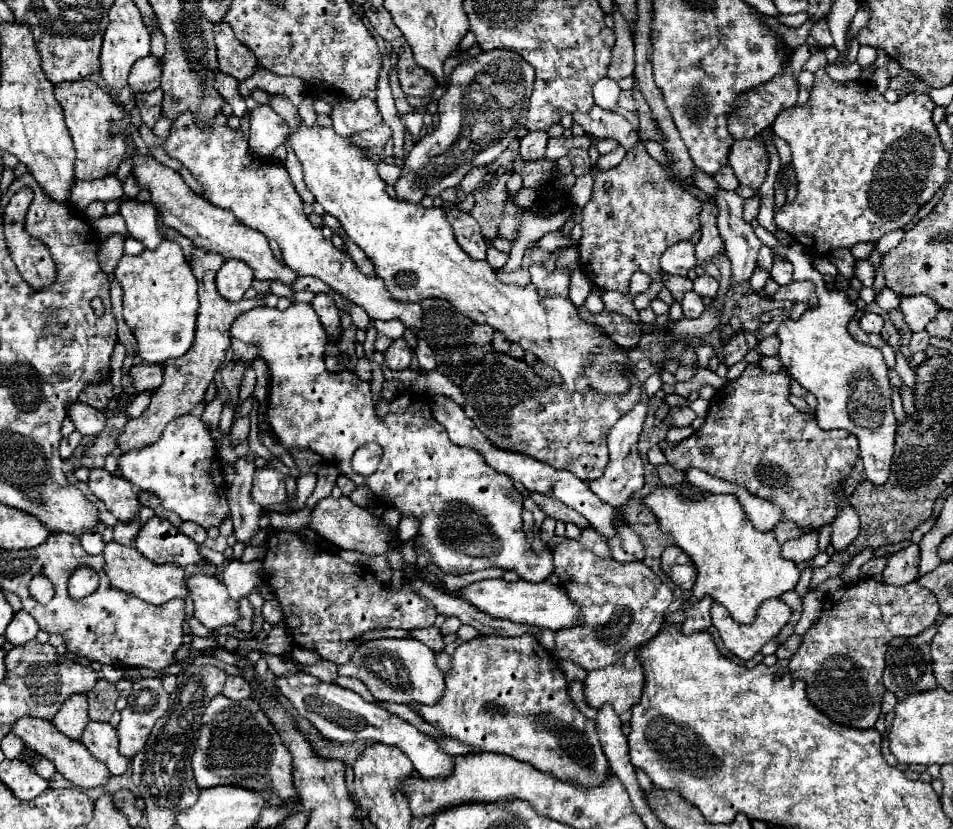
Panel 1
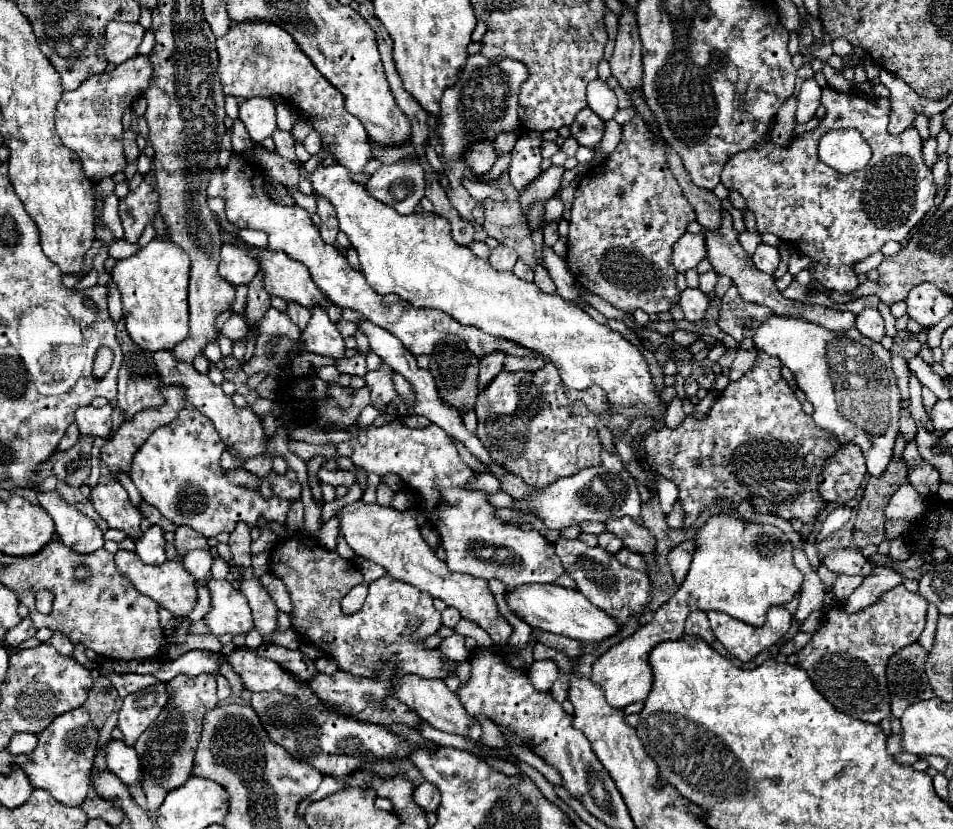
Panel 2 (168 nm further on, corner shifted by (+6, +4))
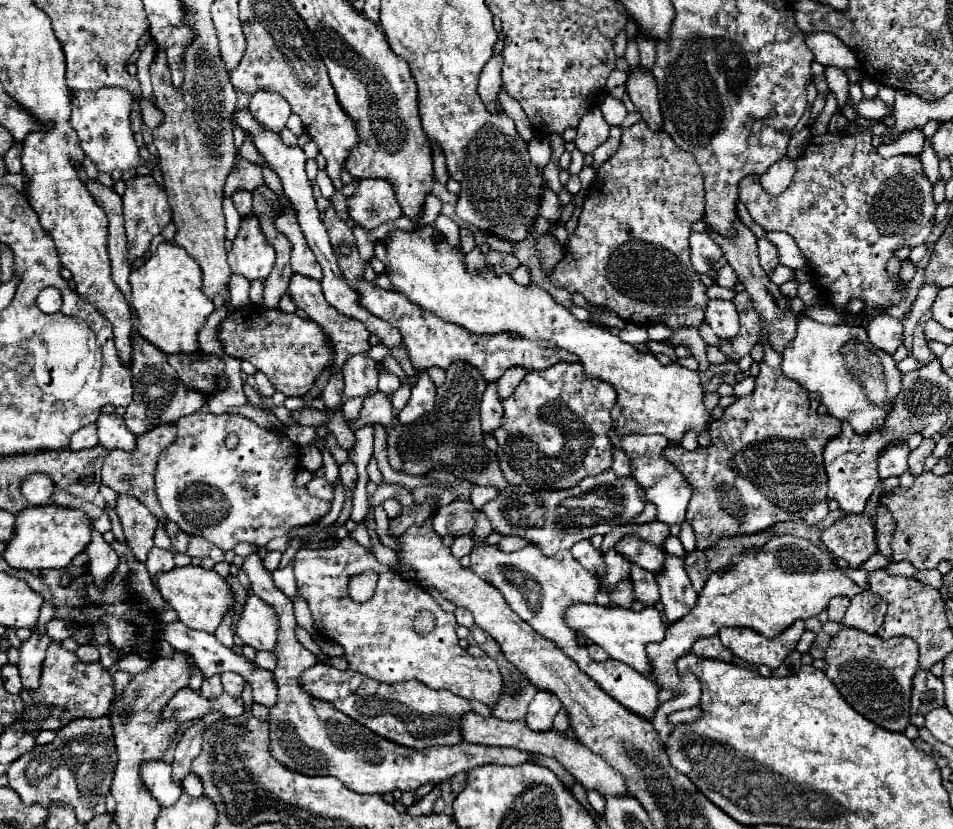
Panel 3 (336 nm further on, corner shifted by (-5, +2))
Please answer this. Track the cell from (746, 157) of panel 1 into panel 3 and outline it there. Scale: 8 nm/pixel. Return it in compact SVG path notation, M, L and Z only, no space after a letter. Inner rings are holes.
M872 126L848 134L812 136L804 154L796 160L796 174L792 184L776 198L772 198L760 184L756 174L742 178L738 184L740 200L746 204L750 216L768 232L786 232L794 238L802 254L812 262L816 282L826 288L838 310L850 298L862 298L868 306L888 306L900 300L904 286L894 284L886 274L886 264L902 246L924 244L934 228L936 202L932 184L922 170L918 156L902 154L884 160L872 146Z

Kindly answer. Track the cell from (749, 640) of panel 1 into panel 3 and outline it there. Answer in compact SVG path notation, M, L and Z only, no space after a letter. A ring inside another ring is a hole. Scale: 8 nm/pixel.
M798 620L774 640L768 640L750 628L722 628L720 640L726 648L734 652L734 656L746 660L748 664L764 664L768 668L778 668L782 660L796 648L802 632L804 622Z

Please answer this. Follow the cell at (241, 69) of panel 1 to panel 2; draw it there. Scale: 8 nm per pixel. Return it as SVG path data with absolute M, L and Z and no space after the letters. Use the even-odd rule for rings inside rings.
M267 20L231 22L229 34L217 40L217 54L225 96L283 96L319 132L321 150L327 150L337 164L343 164L351 172L361 172L371 160L371 146L363 124L345 112L343 96L321 76L293 36L283 28Z

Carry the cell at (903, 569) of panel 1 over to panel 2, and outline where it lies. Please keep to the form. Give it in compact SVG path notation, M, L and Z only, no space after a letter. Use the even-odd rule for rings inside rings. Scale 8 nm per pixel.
M875 566L873 574L869 578L865 578L863 584L843 602L843 610L855 614L855 612L871 606L883 592L899 586L901 582L903 582L903 576L897 574L895 570Z

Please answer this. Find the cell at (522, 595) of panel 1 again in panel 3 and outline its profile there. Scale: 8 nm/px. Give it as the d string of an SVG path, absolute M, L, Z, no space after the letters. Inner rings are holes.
M578 602L578 604L572 604L566 608L564 620L576 634L580 634L586 640L604 648L610 654L610 658L632 666L634 670L638 670L644 676L650 676L650 662L648 662L644 646L648 642L660 642L666 632L660 612L654 606L648 606L642 612L634 612L630 608L614 608L614 606L608 608L608 606L600 606L600 604Z

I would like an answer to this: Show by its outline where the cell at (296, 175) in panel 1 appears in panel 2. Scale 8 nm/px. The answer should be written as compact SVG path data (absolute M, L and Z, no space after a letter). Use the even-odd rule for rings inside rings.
M275 130L273 132L273 140L275 140L275 148L277 148L277 154L291 160L291 162L297 162L297 156L295 156L295 140L291 136L291 132L281 132L281 130Z

